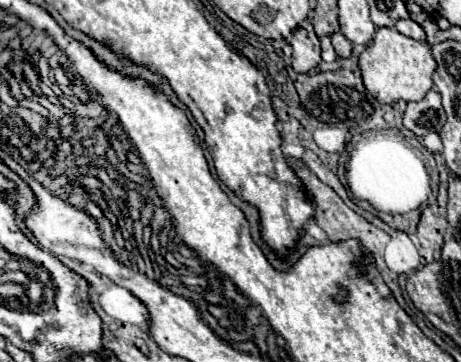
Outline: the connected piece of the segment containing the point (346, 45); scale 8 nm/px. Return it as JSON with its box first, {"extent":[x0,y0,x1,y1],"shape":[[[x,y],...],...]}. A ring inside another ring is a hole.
{"extent":[330,32,352,58],"shape":[[[334,32],[334,34],[330,36],[330,40],[332,40],[332,46],[334,46],[334,50],[336,50],[338,56],[342,56],[342,58],[348,58],[348,56],[350,56],[350,52],[352,52],[352,44],[344,38],[344,34]]]}

